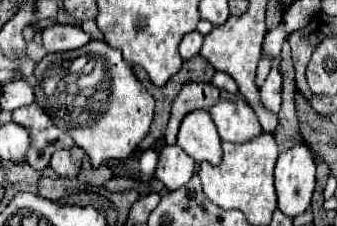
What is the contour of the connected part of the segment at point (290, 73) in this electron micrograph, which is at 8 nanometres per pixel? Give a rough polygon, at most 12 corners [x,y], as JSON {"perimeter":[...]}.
{"perimeter":[[288,39],[280,53],[282,109],[274,139],[284,151],[302,139],[294,107],[296,85]]}

